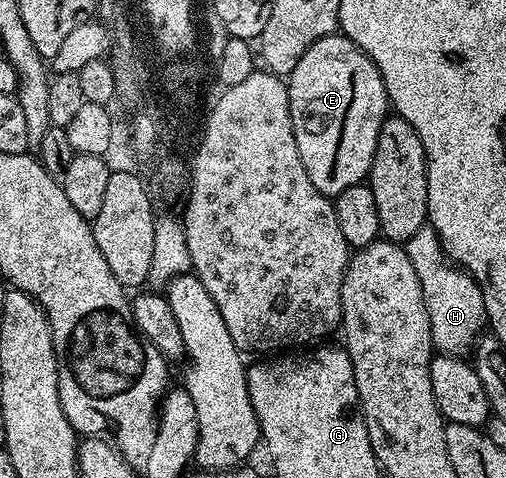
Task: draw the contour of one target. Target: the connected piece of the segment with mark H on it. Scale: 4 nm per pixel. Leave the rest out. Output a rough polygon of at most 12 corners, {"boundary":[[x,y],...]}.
{"boundary":[[439,234],[405,246],[434,350],[466,356],[487,323],[477,281],[445,261]]}

